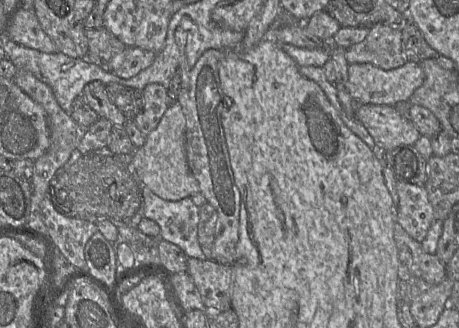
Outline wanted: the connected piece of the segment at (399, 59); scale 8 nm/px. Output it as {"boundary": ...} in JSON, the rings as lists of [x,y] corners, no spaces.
{"boundary":[[[385,25],[369,27],[367,37],[346,49],[348,64],[370,63],[384,70],[398,68],[407,62],[401,49],[402,31]]]}

